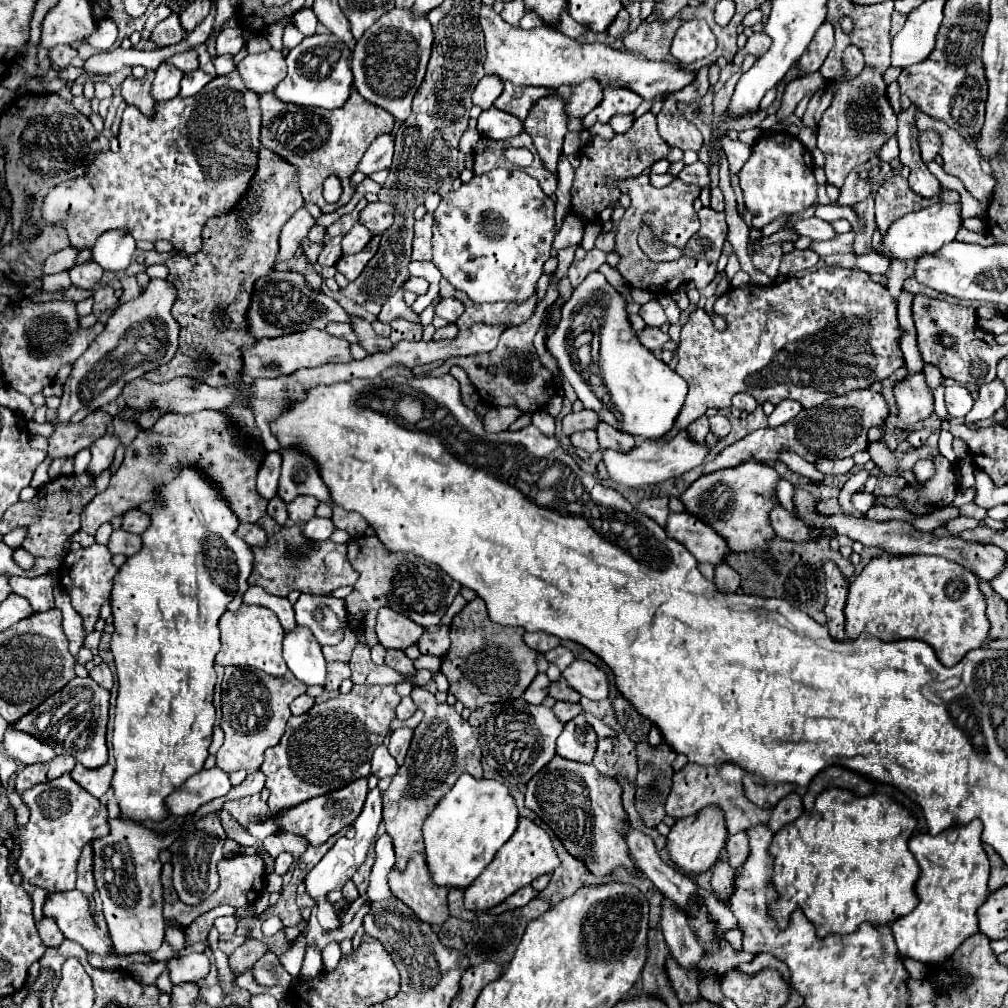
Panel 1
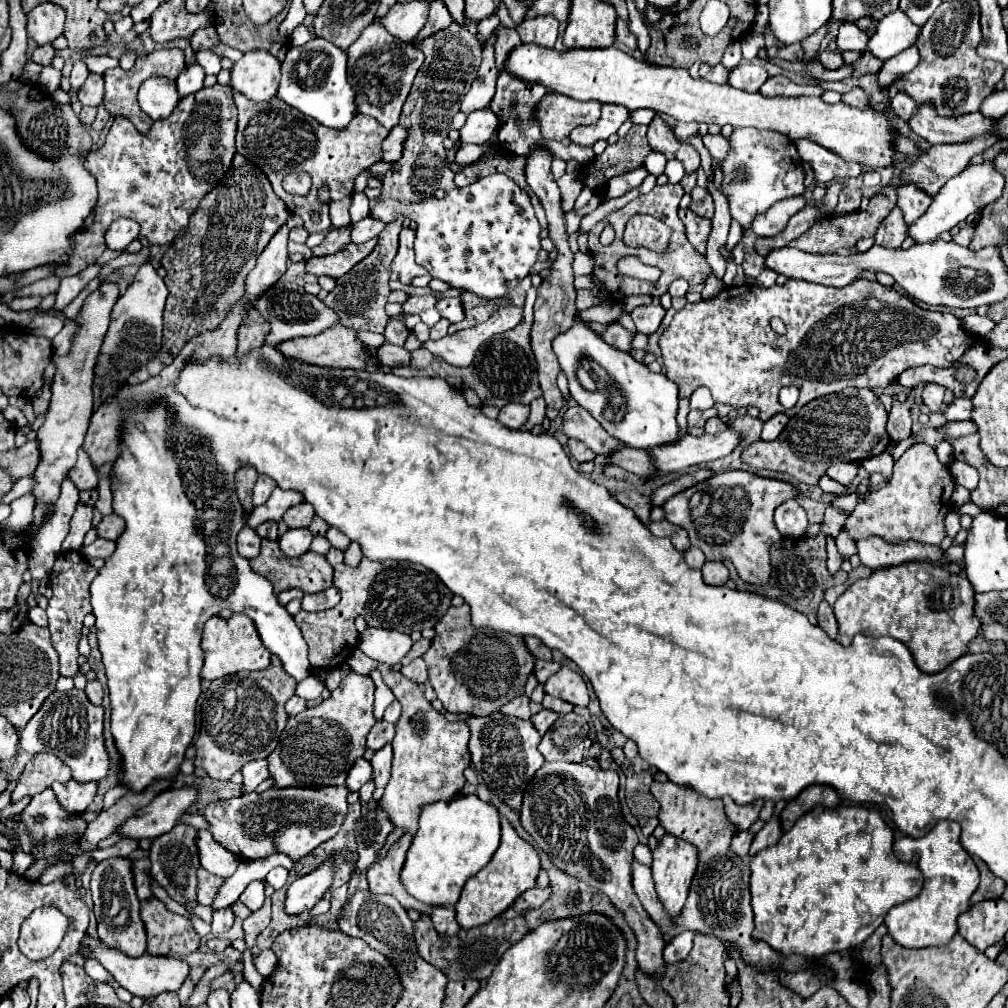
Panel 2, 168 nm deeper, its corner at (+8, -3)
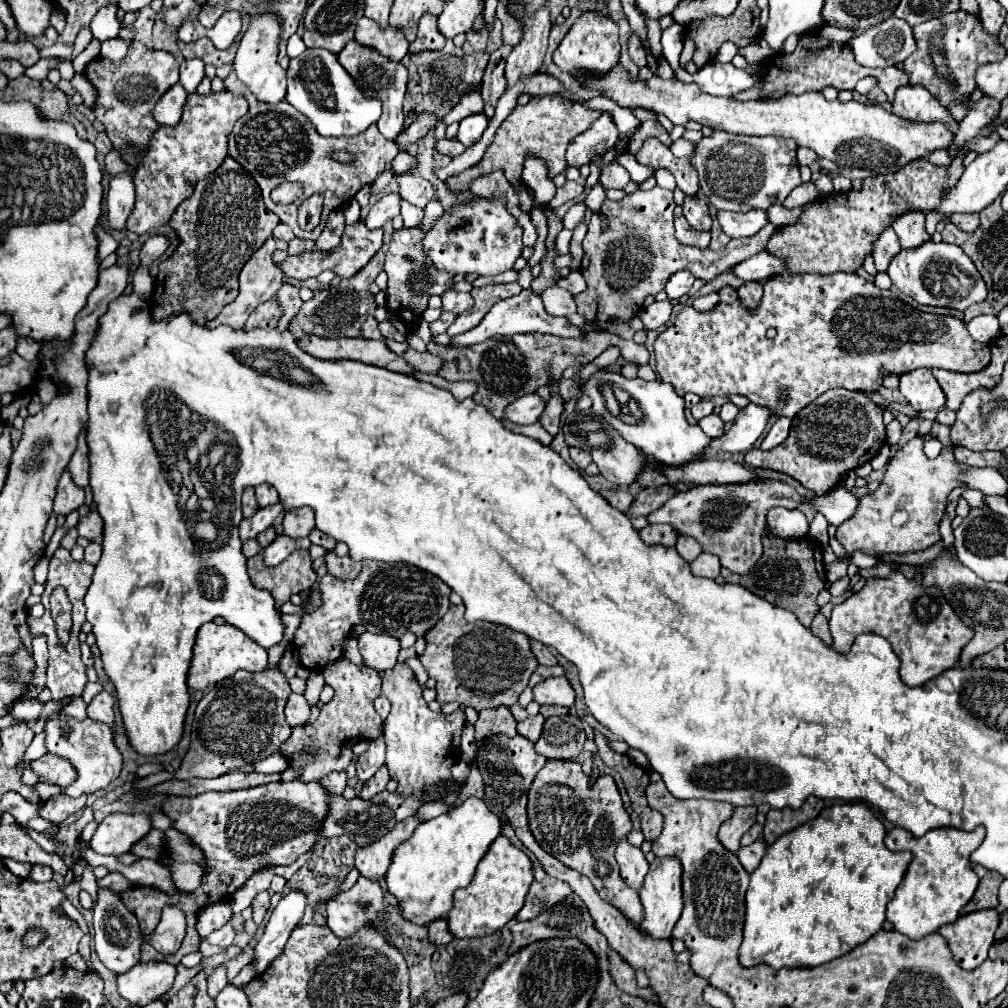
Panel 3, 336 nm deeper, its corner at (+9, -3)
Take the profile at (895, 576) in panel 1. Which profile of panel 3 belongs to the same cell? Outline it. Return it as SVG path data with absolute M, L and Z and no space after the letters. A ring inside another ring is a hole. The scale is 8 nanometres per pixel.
M902 573L866 579L856 595L834 607L830 633L834 639L832 647L838 653L848 653L852 641L862 633L876 633L888 639L900 659L900 679L910 687L924 685L942 671L956 667L962 647L974 635L936 587L922 587L918 577L906 579Z

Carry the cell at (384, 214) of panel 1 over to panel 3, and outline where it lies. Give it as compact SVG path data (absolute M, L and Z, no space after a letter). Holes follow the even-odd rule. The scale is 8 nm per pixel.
M478 199L452 207L452 211L444 211L436 225L424 235L424 253L434 261L438 271L448 271L452 275L504 273L512 269L522 247L522 227L506 211L504 199Z

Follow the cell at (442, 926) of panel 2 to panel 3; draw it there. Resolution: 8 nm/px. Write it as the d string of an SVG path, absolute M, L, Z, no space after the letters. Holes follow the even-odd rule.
M438 919L436 923L430 923L430 925L428 925L428 939L430 939L430 943L434 943L434 945L446 945L446 943L450 943L454 937L450 935L450 931L448 931L448 927L446 927L446 921L444 921L444 919Z

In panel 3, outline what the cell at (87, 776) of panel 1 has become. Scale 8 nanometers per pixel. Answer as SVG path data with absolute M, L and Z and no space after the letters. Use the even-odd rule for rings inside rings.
M54 795L50 797L42 809L40 809L40 817L54 823L54 825L60 825L66 817L70 817L72 813L84 809L86 805L86 797L68 797L68 795Z

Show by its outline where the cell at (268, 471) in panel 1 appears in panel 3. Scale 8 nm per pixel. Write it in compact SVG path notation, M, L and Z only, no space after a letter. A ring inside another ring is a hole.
M264 483L264 485L256 487L256 499L258 499L260 507L268 507L268 505L274 505L278 501L278 493L274 487Z

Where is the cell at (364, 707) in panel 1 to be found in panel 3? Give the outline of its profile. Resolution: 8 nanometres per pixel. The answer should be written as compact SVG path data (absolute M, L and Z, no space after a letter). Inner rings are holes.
M346 657L336 659L336 663L330 663L328 667L324 667L322 675L324 675L326 685L330 685L336 691L334 697L322 707L320 717L318 717L316 723L294 727L290 739L280 747L280 753L290 757L290 767L302 767L304 769L304 773L300 777L304 781L320 781L324 775L328 775L332 771L344 771L350 765L350 761L352 761L352 747L358 741L366 739L368 735L370 735L370 741L378 739L382 735L382 723L384 721L380 719L380 715L376 715L376 709L372 705L372 701L380 695L380 675L374 669L368 669L368 667L362 667L362 665L354 665Z

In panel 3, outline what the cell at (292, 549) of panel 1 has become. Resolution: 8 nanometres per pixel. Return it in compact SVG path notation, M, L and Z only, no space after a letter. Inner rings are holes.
M296 549L276 567L264 567L262 555L256 555L248 559L248 575L254 587L272 593L276 607L286 603L290 595L300 593L304 589L312 589L316 581L308 549Z

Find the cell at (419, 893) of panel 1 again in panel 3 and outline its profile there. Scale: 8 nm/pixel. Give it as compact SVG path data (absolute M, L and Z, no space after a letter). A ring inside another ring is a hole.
M412 815L412 817L396 823L396 827L392 827L392 831L388 831L376 843L356 847L356 869L368 879L382 881L388 871L388 865L392 861L394 847L400 845L404 839L408 839L414 833L418 823L420 823L418 815Z

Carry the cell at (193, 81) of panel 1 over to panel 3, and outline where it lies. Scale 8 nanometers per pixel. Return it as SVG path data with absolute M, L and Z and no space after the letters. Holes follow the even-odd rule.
M188 59L180 65L180 83L188 93L194 93L198 83L205 77L204 63L200 59Z

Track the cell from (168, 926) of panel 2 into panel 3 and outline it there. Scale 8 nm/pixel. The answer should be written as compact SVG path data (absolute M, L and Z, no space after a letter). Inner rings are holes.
M278 781L268 783L264 787L252 787L252 789L240 789L240 791L228 791L228 793L202 793L196 797L166 797L164 799L164 813L172 819L172 829L188 835L192 839L192 845L200 847L204 861L200 863L204 869L204 879L200 887L192 893L176 889L172 895L158 889L158 887L146 887L136 885L124 893L120 893L120 899L124 905L136 915L140 923L140 931L144 937L148 937L158 921L160 911L168 903L178 903L180 909L184 909L188 927L186 937L182 941L182 947L174 955L160 955L148 941L142 943L142 961L168 961L172 965L178 965L180 959L186 953L194 953L200 947L198 933L194 929L194 921L198 913L204 907L210 907L214 903L226 903L234 897L234 893L244 887L244 883L252 877L254 871L274 865L292 865L302 853L314 847L318 839L318 829L328 813L328 793L320 783L308 783L308 781Z

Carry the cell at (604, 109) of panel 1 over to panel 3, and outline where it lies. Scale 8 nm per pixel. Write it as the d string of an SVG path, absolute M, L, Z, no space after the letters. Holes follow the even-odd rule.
M602 113L602 117L594 121L594 125L588 131L580 133L570 143L566 151L568 167L580 169L582 165L588 165L596 155L602 157L608 149L616 147L616 139L618 139L618 129L614 121L610 119L608 113Z

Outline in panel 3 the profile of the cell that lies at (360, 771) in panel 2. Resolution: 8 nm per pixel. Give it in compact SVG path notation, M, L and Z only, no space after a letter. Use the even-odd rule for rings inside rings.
M334 771L328 777L320 779L320 785L326 787L326 791L330 795L342 795L344 787L346 787L346 771Z

